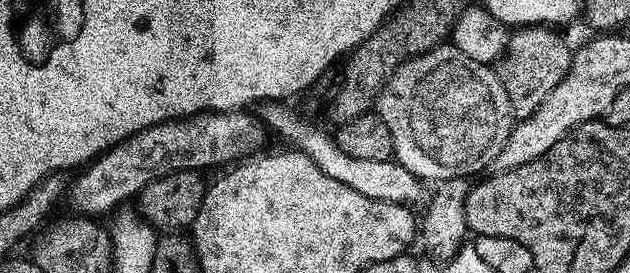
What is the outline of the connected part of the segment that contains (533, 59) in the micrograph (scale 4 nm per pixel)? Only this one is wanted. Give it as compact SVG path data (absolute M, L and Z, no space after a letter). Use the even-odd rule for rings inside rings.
M522 26L511 35L510 47L497 65L496 71L502 79L504 90L510 99L510 105L518 120L526 120L560 86L568 74L572 48L566 45L562 36L557 36L550 26ZM518 32L518 33L517 33Z

